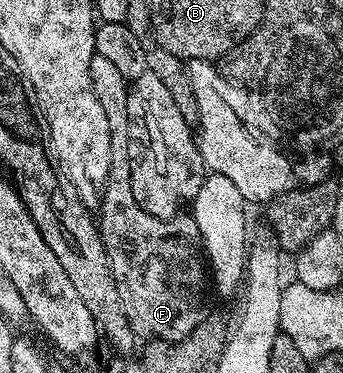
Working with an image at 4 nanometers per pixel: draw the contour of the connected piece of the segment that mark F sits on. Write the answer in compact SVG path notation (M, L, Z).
M115 162L110 169L110 177L102 188L102 198L98 209L98 226L101 241L109 259L116 291L120 296L121 309L129 327L137 338L160 339L176 343L185 339L198 327L202 320L200 305L204 293L206 265L201 250L201 235L193 216L179 213L170 219L152 217L140 209L136 197L132 197L130 168L125 162Z

